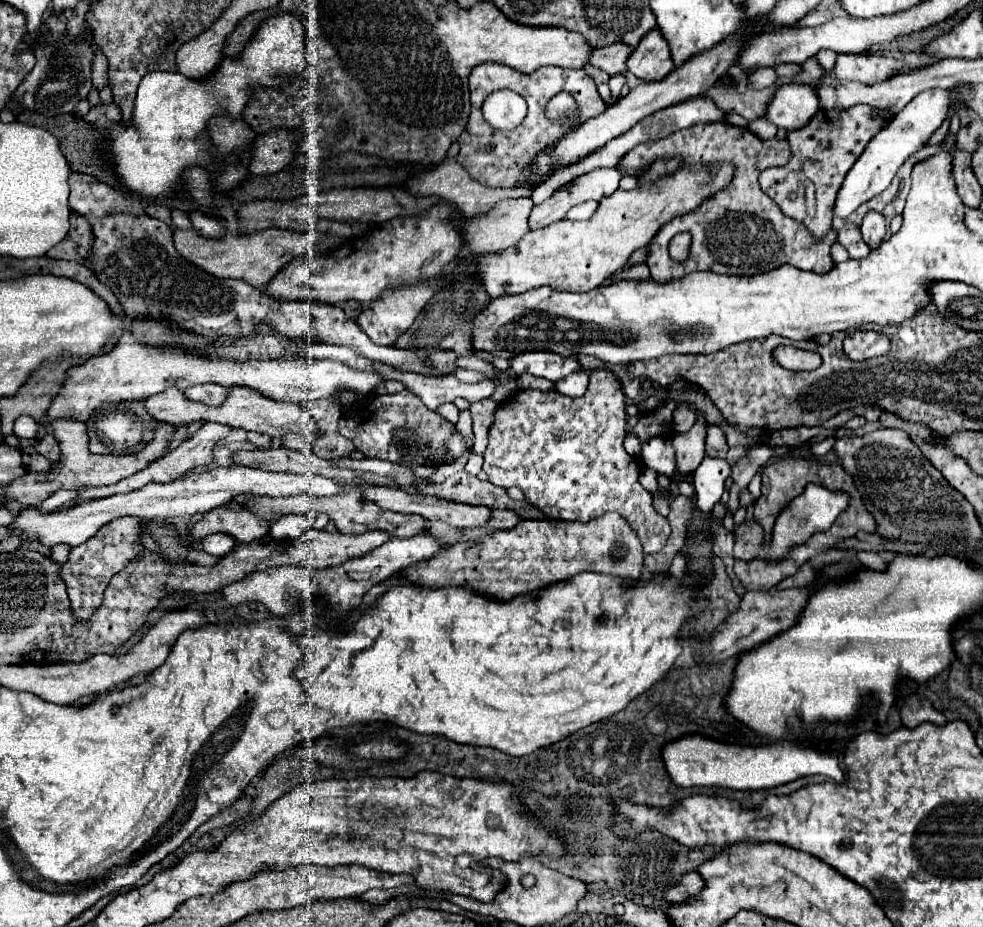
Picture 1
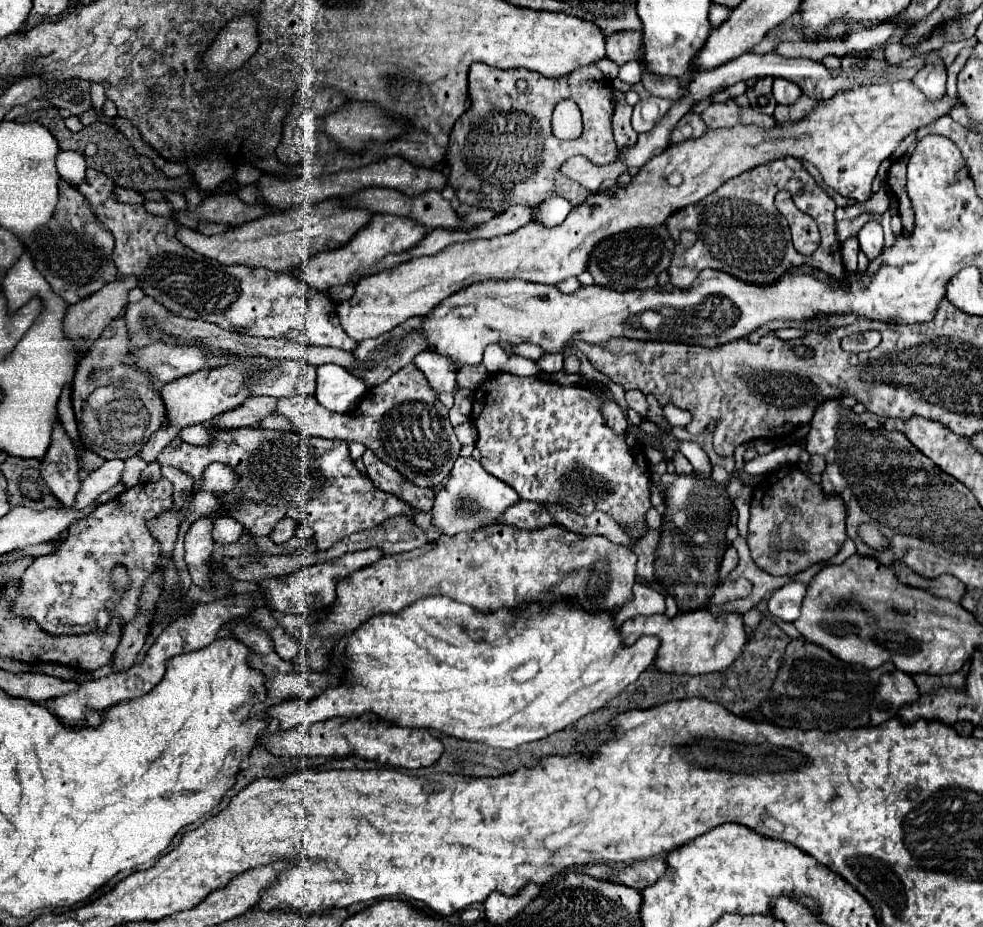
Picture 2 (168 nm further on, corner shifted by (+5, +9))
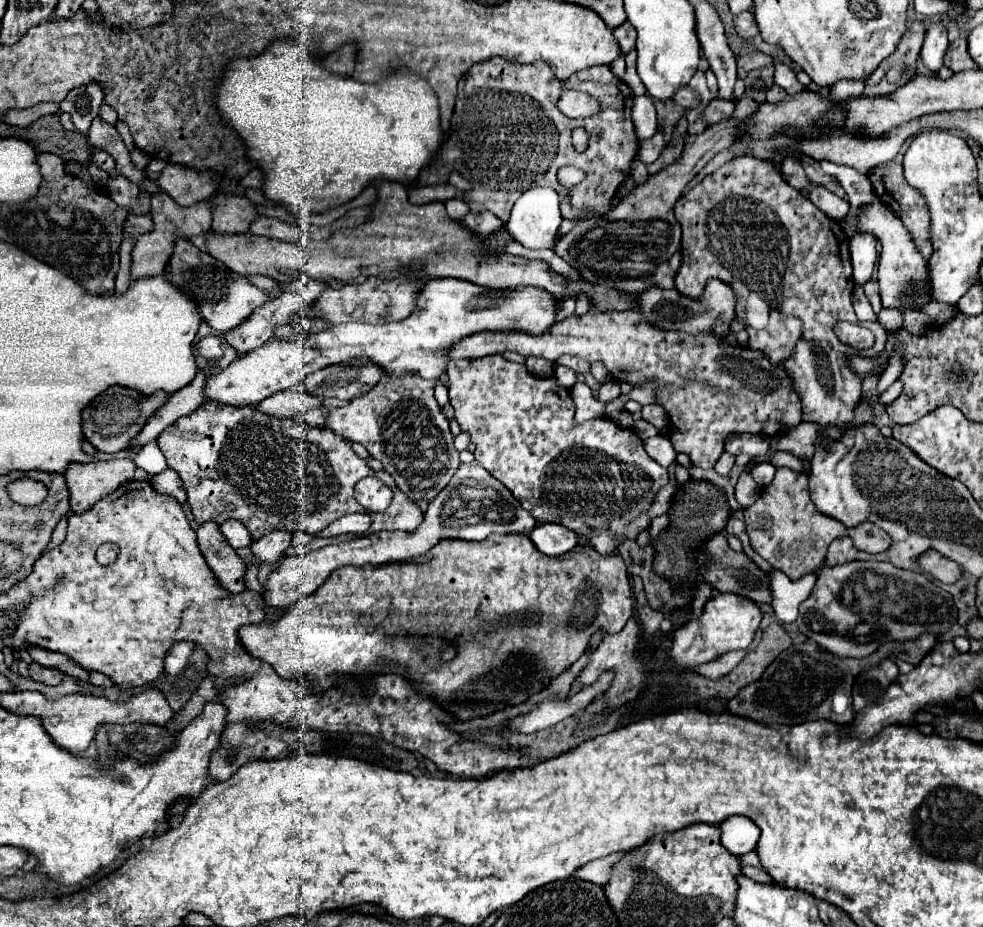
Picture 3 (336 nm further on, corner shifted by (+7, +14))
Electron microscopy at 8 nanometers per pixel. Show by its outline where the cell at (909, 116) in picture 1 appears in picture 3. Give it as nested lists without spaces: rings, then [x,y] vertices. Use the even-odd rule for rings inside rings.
[[[931,23],[927,27],[927,33],[925,33],[925,43],[923,43],[923,49],[921,49],[921,57],[923,57],[923,63],[933,69],[933,71],[939,71],[939,67],[943,65],[943,55],[947,51],[947,27],[941,25],[941,23]]]

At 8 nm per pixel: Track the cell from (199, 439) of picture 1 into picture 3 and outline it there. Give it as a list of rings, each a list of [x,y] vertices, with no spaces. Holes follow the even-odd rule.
[[[289,389],[289,391],[279,391],[269,399],[263,399],[257,407],[259,411],[271,417],[297,417],[309,409],[321,407],[321,399],[315,395],[305,395],[295,389]]]

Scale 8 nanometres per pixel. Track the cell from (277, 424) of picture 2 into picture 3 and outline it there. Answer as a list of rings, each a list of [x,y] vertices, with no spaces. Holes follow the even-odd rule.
[[[313,409],[313,411],[309,411],[309,413],[303,413],[303,415],[299,415],[297,417],[297,421],[303,421],[303,423],[309,423],[309,425],[313,425],[313,427],[327,427],[327,421],[325,421],[325,409]]]

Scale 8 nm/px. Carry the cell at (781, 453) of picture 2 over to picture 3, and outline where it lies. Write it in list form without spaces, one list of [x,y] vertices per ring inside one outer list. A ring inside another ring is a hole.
[[[763,463],[763,465],[757,465],[751,475],[753,475],[753,479],[755,479],[761,487],[765,487],[765,485],[769,485],[769,483],[773,481],[773,473],[775,473],[775,467],[773,467],[771,463]]]

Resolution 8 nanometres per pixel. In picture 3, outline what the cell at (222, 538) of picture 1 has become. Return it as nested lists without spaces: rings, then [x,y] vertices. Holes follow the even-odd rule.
[[[229,519],[221,525],[221,533],[227,537],[227,541],[231,543],[231,547],[235,549],[243,549],[243,547],[249,547],[253,543],[249,531],[245,529],[243,523],[239,523],[237,519]]]

